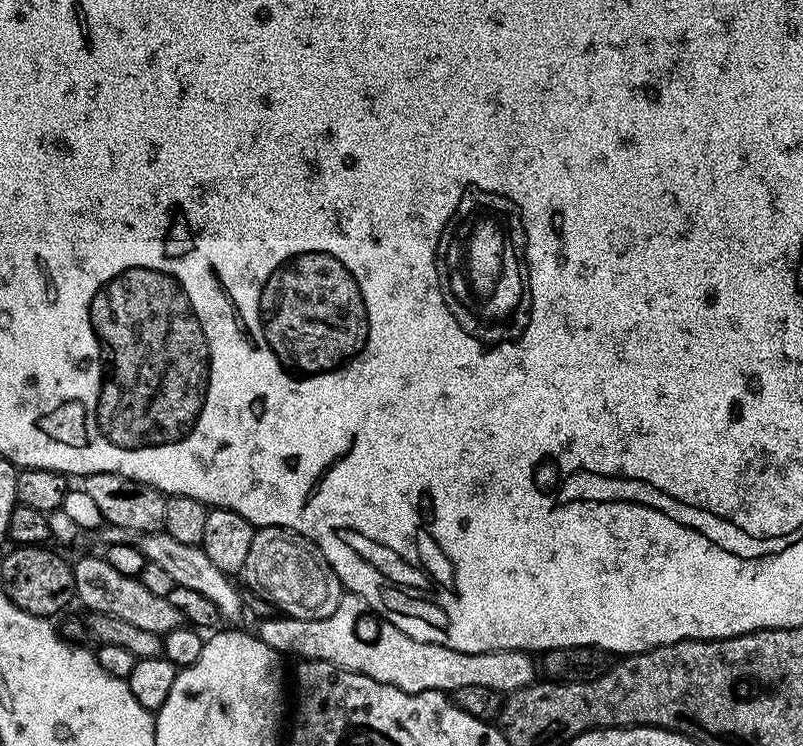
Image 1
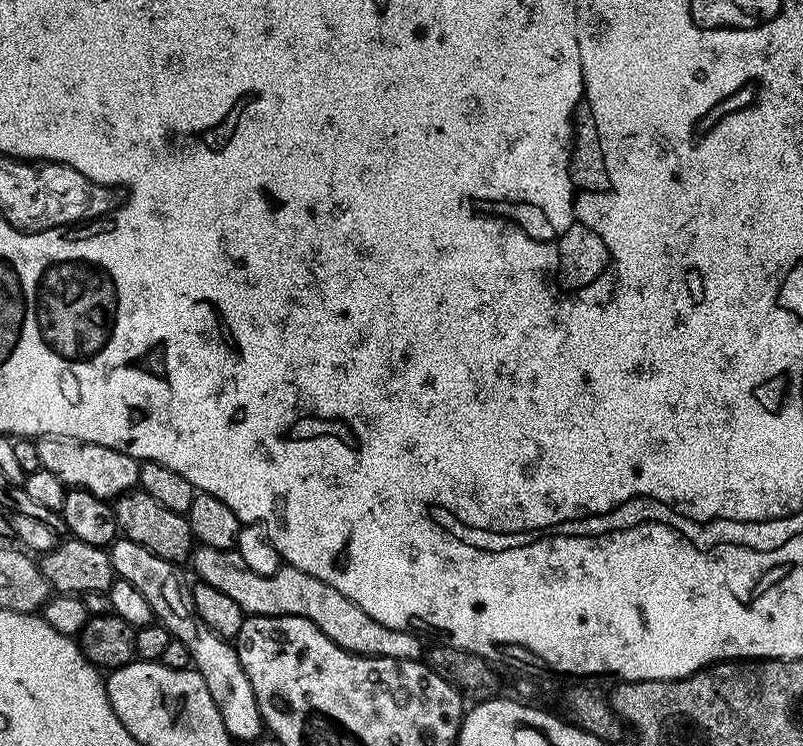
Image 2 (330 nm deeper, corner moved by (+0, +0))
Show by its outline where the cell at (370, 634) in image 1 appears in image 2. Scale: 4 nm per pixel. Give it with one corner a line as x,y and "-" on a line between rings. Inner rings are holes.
203,546
193,551
191,564
203,583
234,598
234,602
238,602
238,606
242,606
248,616
301,616
314,622
314,626
318,626
318,630
322,630
322,634
326,634
330,642
342,646
342,650
353,652
355,656
389,656
395,660
415,660
421,655
421,637
417,633
394,630
390,626
382,626
382,622
374,622
374,618
370,618
370,614
366,614
362,606
350,602
346,594
338,594
334,586
326,586
326,582
297,568
282,566
269,576
254,574
254,570
244,566
235,550
214,550

